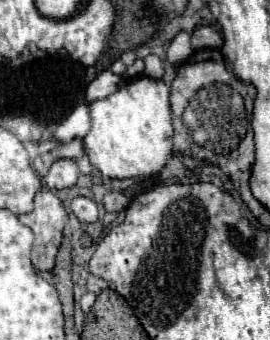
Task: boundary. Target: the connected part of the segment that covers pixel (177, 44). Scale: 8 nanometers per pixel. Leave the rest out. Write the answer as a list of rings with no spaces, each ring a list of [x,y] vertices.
[[[178,33],[178,35],[172,39],[172,43],[170,43],[170,47],[168,47],[168,61],[170,61],[170,63],[180,63],[180,61],[184,61],[184,59],[192,53],[190,39],[192,39],[190,33]]]

